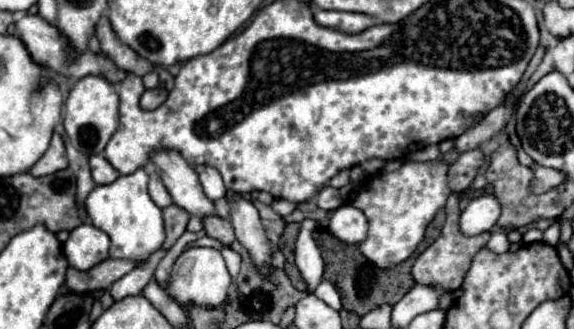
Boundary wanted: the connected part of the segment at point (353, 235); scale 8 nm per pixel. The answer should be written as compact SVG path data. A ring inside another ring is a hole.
M341 205L329 219L329 231L349 245L359 245L367 237L367 217L353 205Z

